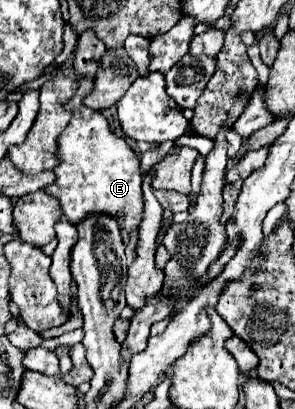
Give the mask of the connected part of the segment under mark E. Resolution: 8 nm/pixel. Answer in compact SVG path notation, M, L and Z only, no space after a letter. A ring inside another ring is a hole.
M79 80L79 88L69 98L65 108L73 112L67 128L57 138L57 158L59 166L53 170L57 180L45 188L61 204L63 216L71 224L79 224L87 216L107 214L117 220L123 220L127 232L139 228L143 220L143 192L141 192L141 170L139 156L129 148L129 144L115 136L109 128L107 118L83 106L83 98L93 90L93 80Z

